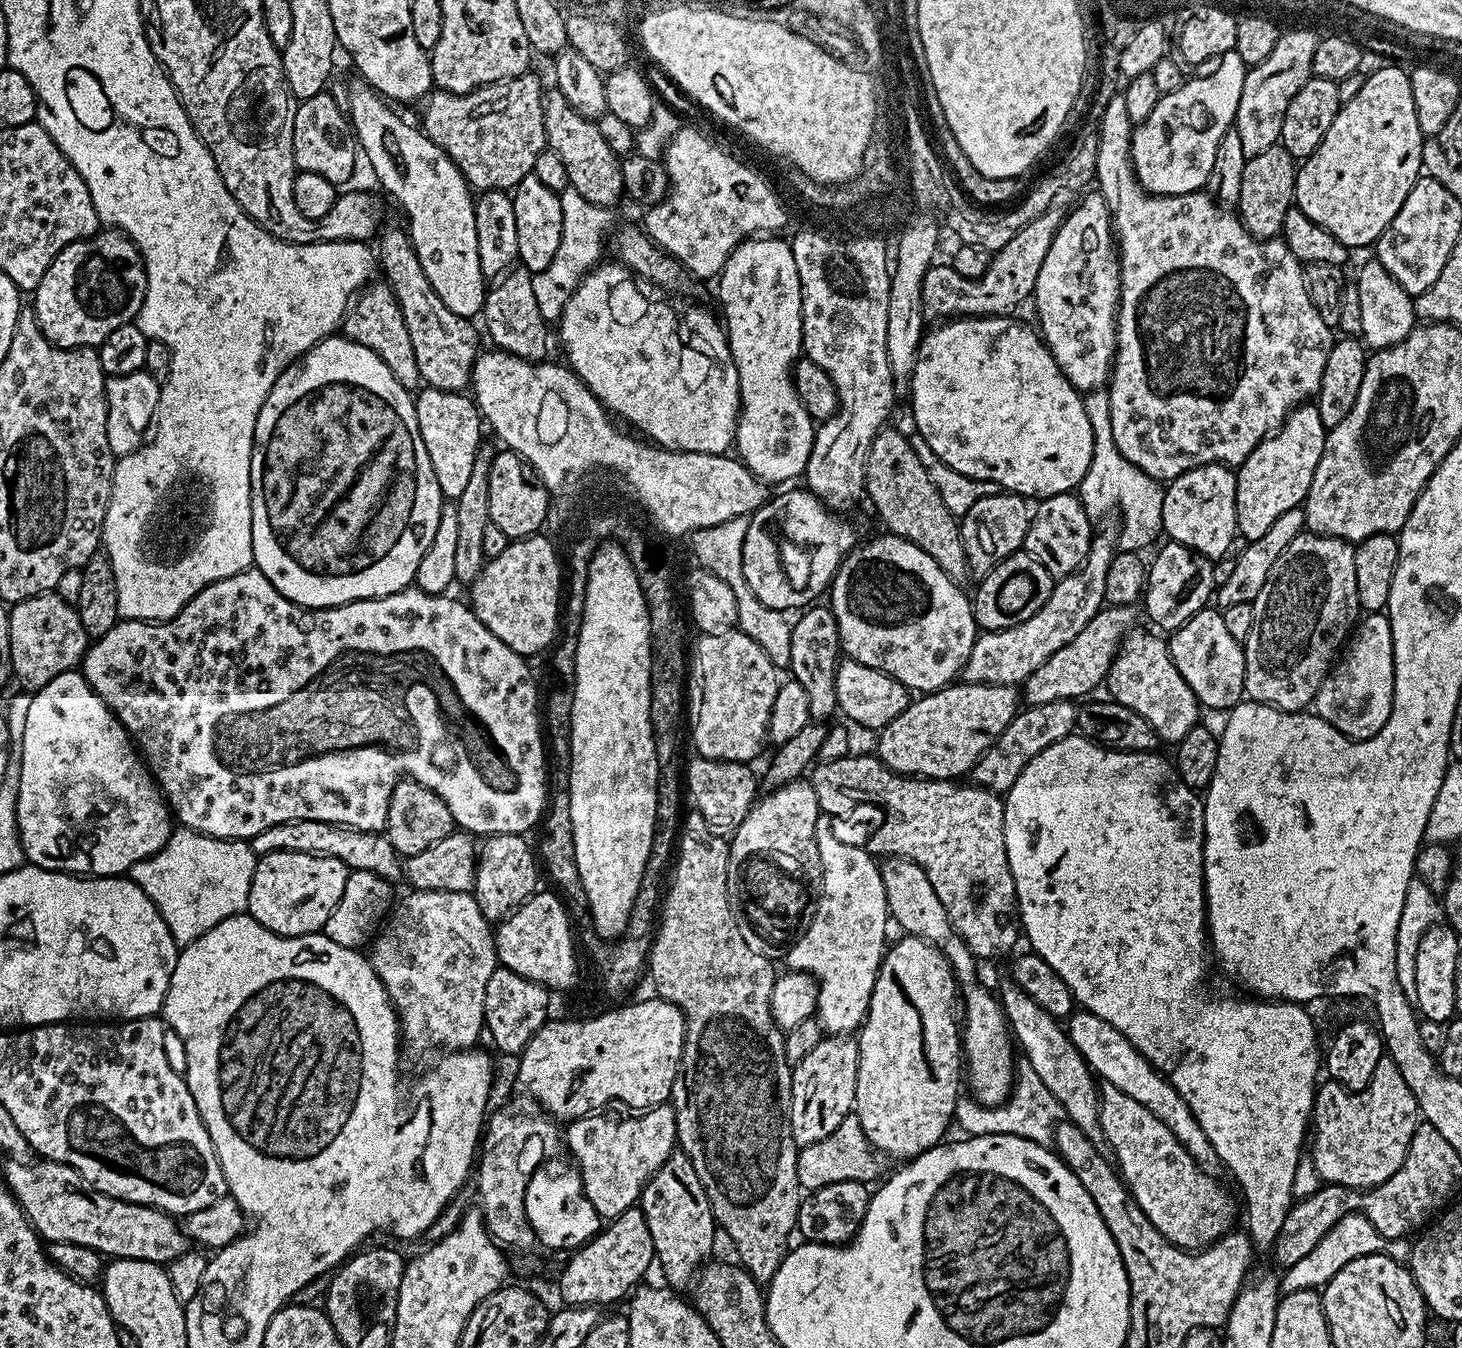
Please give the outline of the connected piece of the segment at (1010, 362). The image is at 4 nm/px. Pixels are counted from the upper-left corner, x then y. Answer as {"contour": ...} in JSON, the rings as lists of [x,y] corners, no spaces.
{"contour":[[[982,316],[979,318],[952,318],[941,328],[927,333],[920,341],[919,359],[916,361],[910,381],[910,397],[912,396],[912,420],[916,423],[915,431],[926,438],[926,443],[942,462],[952,467],[964,476],[976,480],[992,480],[999,484],[1001,489],[1015,492],[1017,496],[1025,498],[1043,498],[1072,492],[1079,489],[1082,478],[1090,466],[1092,457],[1092,431],[1090,418],[1086,418],[1086,410],[1081,393],[1077,392],[1072,384],[1062,374],[1052,351],[1044,343],[1039,331],[1035,327],[1027,328],[1019,324],[1016,318],[1007,316]]]}

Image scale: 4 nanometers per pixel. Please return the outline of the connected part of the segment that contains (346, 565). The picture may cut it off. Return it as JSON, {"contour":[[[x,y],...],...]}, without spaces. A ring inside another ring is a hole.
{"contour":[[[333,334],[328,339],[320,341],[305,356],[301,356],[296,363],[289,366],[285,372],[281,372],[279,378],[274,382],[274,386],[256,419],[254,442],[252,443],[252,461],[250,462],[250,486],[252,487],[252,558],[255,567],[259,568],[262,574],[266,574],[266,578],[270,578],[272,585],[287,600],[301,604],[304,608],[337,608],[340,604],[349,604],[355,600],[377,600],[380,596],[389,596],[409,587],[416,579],[418,562],[422,562],[422,554],[426,554],[430,542],[434,542],[434,530],[438,530],[438,522],[440,521],[440,509],[442,507],[440,487],[438,486],[438,478],[434,478],[434,466],[430,466],[430,454],[426,454],[426,442],[422,442],[422,434],[418,430],[416,401],[413,393],[409,389],[403,388],[398,382],[398,378],[394,378],[394,374],[390,374],[390,366],[386,366],[386,362],[382,362],[382,358],[378,358],[378,354],[374,354],[374,350],[370,350],[340,334]]]}

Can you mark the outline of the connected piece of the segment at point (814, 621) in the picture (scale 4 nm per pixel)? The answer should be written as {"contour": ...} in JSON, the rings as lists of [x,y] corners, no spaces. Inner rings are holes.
{"contour":[[[812,606],[801,611],[797,615],[801,616],[791,625],[788,668],[791,679],[798,681],[802,690],[806,692],[806,699],[810,702],[811,719],[816,722],[824,722],[829,719],[827,716],[837,715],[838,712],[836,707],[836,665],[842,659],[842,649],[838,626],[831,607],[816,607],[820,606]]]}

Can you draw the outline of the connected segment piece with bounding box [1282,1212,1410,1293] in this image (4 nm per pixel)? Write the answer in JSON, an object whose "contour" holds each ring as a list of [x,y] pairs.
{"contour":[[[1351,1212],[1349,1216],[1342,1218],[1332,1227],[1326,1234],[1326,1238],[1322,1238],[1322,1242],[1318,1242],[1318,1246],[1314,1246],[1314,1250],[1306,1254],[1306,1258],[1298,1258],[1298,1262],[1287,1265],[1285,1272],[1288,1273],[1282,1276],[1283,1291],[1290,1293],[1307,1288],[1323,1289],[1328,1280],[1334,1278],[1334,1274],[1342,1270],[1342,1266],[1346,1266],[1346,1262],[1354,1262],[1354,1258],[1362,1258],[1375,1252],[1404,1258],[1409,1255],[1410,1248],[1404,1240],[1385,1240],[1376,1233],[1374,1226],[1365,1216],[1360,1215],[1359,1212]]]}

